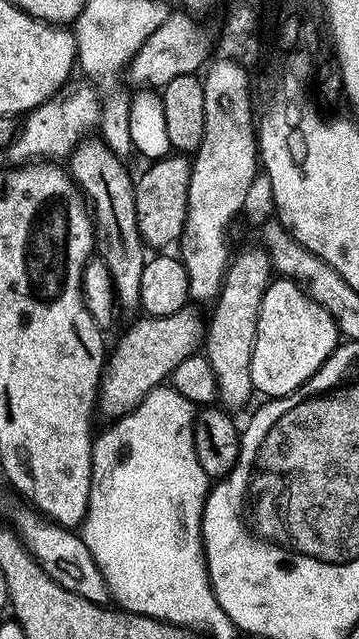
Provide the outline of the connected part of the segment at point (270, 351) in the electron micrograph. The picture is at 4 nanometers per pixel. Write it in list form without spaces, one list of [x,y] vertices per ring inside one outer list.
[[[289,279],[271,280],[270,286],[264,291],[264,299],[260,303],[260,315],[256,323],[256,339],[252,347],[252,383],[255,394],[263,398],[273,399],[276,397],[286,397],[289,393],[294,393],[332,355],[334,348],[340,344],[340,334],[332,315],[320,307],[312,298],[302,290],[299,285]]]

